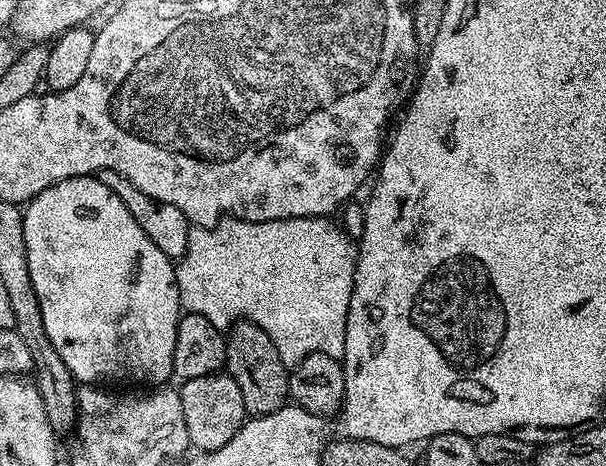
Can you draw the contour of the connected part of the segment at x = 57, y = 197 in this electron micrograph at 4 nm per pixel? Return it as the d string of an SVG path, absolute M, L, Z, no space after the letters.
M94 175L74 176L56 184L50 184L41 194L37 194L22 209L23 229L25 230L25 250L29 262L29 278L33 278L33 290L37 294L37 302L41 306L41 322L45 326L45 334L49 342L53 342L53 350L61 354L61 362L71 372L72 377L83 386L99 386L103 380L111 380L116 376L119 380L132 380L135 384L151 384L147 386L163 386L173 376L173 346L177 342L177 326L181 315L179 287L175 281L175 264L161 250L157 250L153 238L137 226L137 218L129 214L125 202L109 190Z

